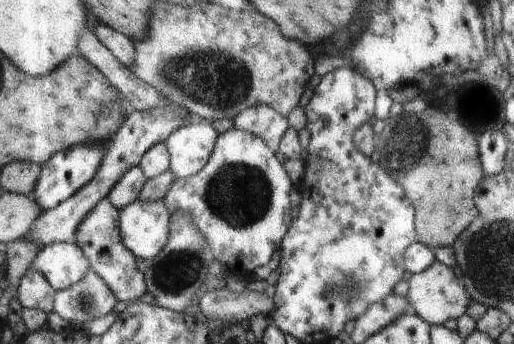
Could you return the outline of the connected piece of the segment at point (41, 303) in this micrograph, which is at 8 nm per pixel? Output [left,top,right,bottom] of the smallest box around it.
[17,265,57,314]

